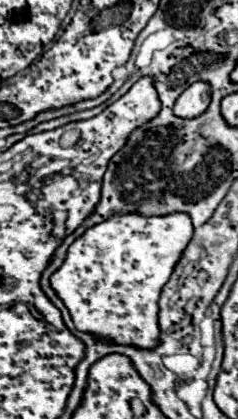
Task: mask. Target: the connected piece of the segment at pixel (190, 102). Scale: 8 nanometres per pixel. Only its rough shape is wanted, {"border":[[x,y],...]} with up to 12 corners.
{"border":[[197,81],[175,101],[175,115],[191,119],[211,101],[211,85]]}

